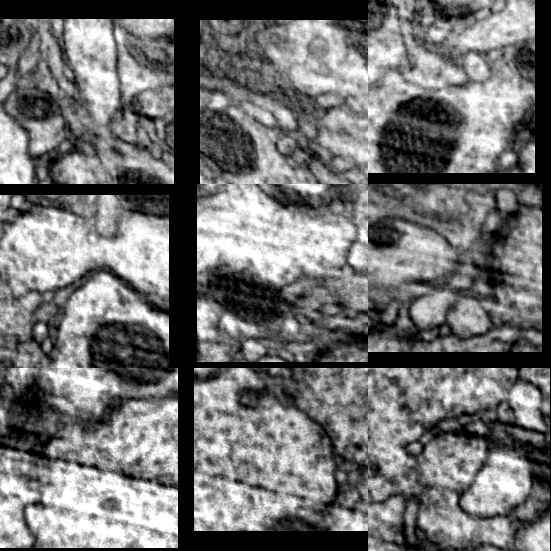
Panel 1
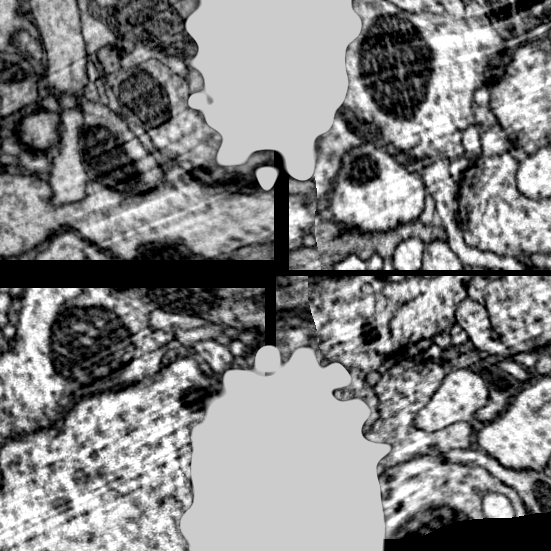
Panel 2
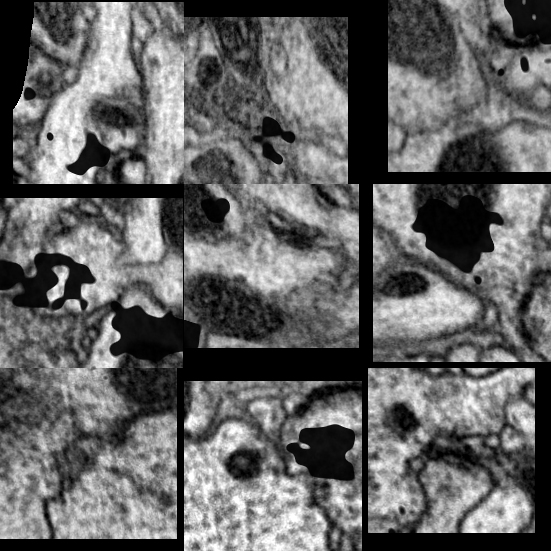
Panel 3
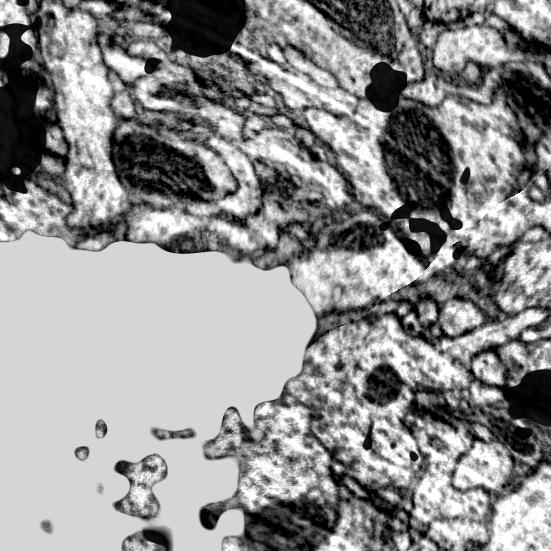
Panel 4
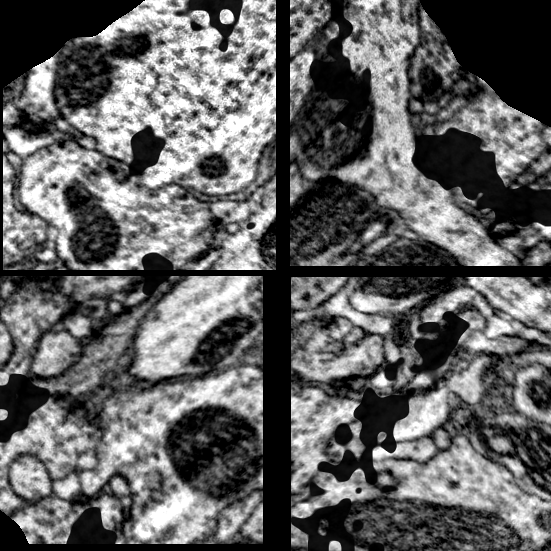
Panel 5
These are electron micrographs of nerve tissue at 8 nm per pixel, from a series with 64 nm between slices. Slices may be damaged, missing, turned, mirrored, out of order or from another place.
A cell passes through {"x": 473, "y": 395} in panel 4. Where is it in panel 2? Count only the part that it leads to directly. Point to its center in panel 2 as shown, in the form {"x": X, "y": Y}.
{"x": 460, "y": 338}

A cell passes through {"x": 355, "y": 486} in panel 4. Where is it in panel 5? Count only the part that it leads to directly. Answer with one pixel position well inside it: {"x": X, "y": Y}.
{"x": 18, "y": 142}

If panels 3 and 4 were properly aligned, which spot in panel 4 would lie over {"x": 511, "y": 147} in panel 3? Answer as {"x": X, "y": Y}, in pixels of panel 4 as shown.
{"x": 452, "y": 120}

